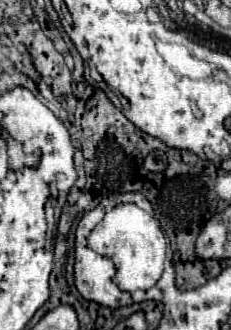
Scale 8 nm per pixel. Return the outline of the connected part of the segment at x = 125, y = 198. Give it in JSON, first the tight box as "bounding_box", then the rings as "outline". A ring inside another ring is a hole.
{"bounding_box":[74,193,152,309],"outline":[[[120,193],[120,195],[109,195],[103,197],[100,203],[96,205],[92,211],[88,211],[88,213],[80,219],[80,223],[78,223],[78,227],[76,227],[74,285],[76,285],[78,293],[80,293],[84,299],[94,301],[94,303],[104,305],[104,307],[108,307],[110,309],[118,309],[120,307],[127,306],[127,303],[132,305],[132,303],[134,303],[134,295],[132,295],[132,293],[122,293],[122,291],[118,291],[118,287],[116,287],[113,282],[113,277],[116,274],[114,263],[110,263],[110,259],[106,259],[106,257],[102,257],[102,255],[94,253],[94,251],[90,251],[90,249],[86,247],[86,239],[88,239],[90,231],[96,227],[96,223],[100,223],[100,221],[102,221],[104,213],[106,213],[106,211],[110,211],[110,209],[112,209],[114,205],[118,205],[118,203],[134,203],[134,205],[138,205],[138,207],[142,207],[144,211],[152,213],[152,205],[150,205],[150,201],[148,201],[142,193]]]}

